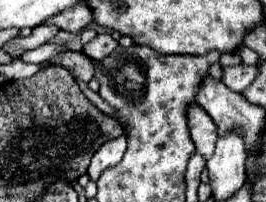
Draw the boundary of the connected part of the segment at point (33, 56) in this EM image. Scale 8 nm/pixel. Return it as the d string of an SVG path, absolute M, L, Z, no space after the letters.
M49 42L39 46L36 49L28 50L21 55L20 59L27 63L39 64L69 50L66 45L54 44L56 43Z

